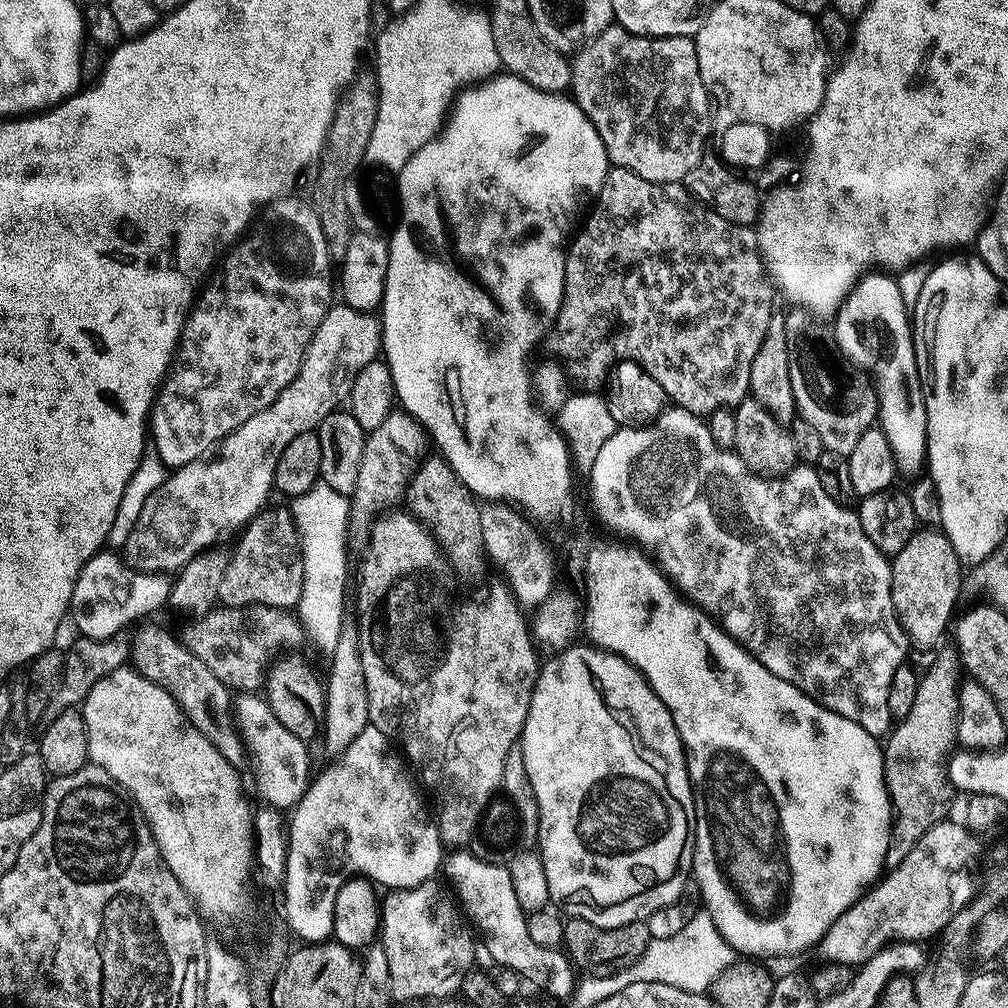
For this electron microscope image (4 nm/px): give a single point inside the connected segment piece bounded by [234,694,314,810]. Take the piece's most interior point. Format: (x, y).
(283, 769)

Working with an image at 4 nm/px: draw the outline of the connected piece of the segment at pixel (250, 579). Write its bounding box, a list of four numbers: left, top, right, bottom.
[217,507,303,610]

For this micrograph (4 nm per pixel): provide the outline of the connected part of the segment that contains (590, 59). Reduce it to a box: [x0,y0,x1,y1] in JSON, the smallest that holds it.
[571,26,712,184]

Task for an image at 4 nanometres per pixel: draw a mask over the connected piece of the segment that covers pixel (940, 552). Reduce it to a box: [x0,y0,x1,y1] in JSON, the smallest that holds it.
[891,527,962,648]

